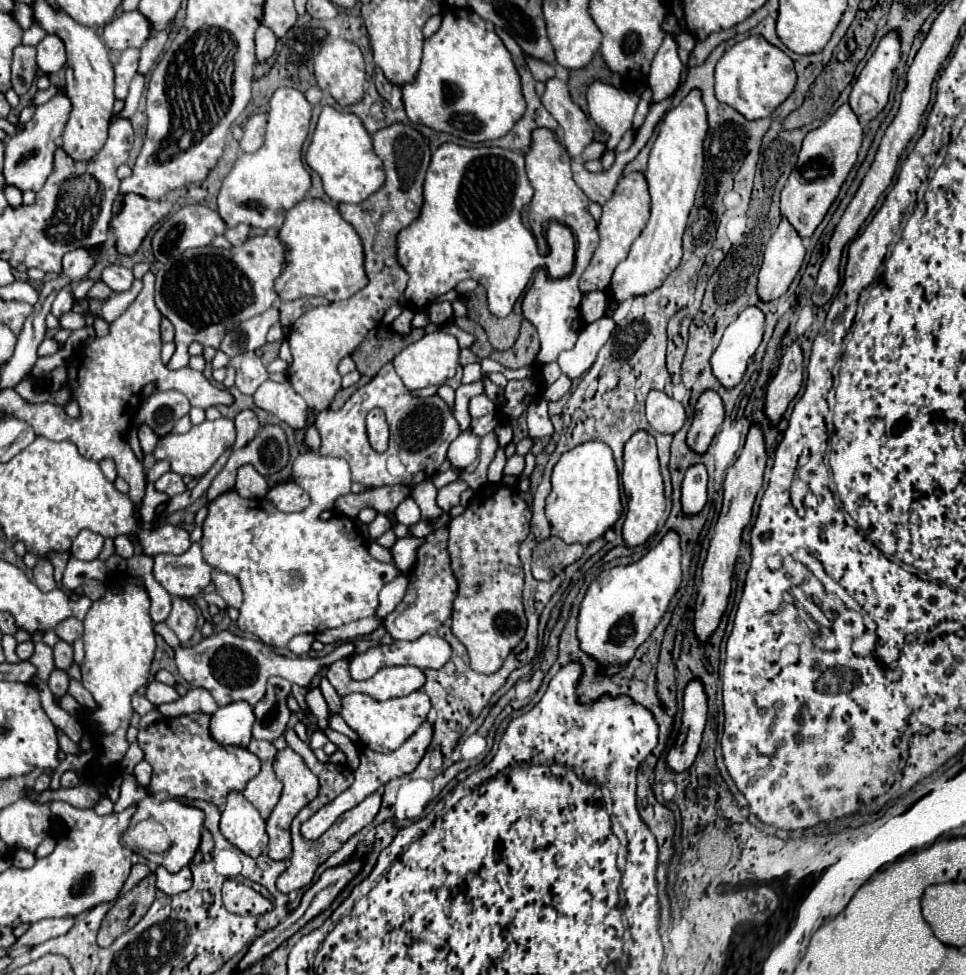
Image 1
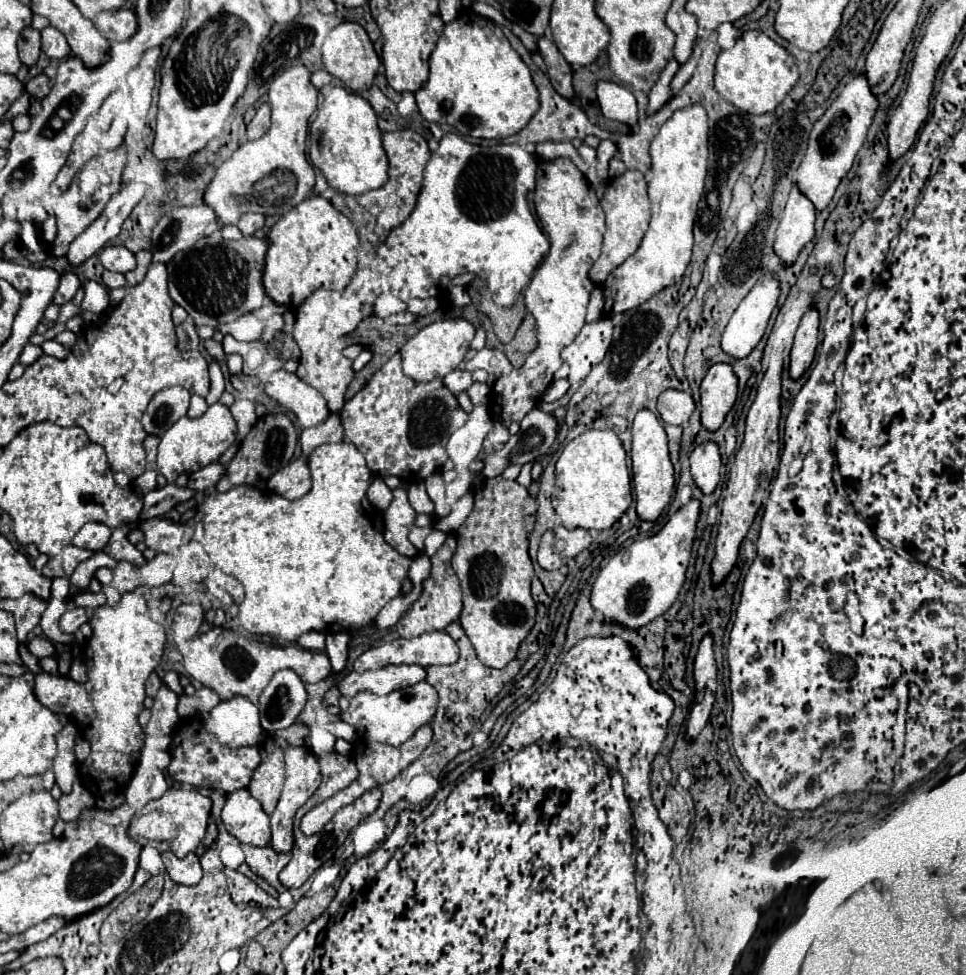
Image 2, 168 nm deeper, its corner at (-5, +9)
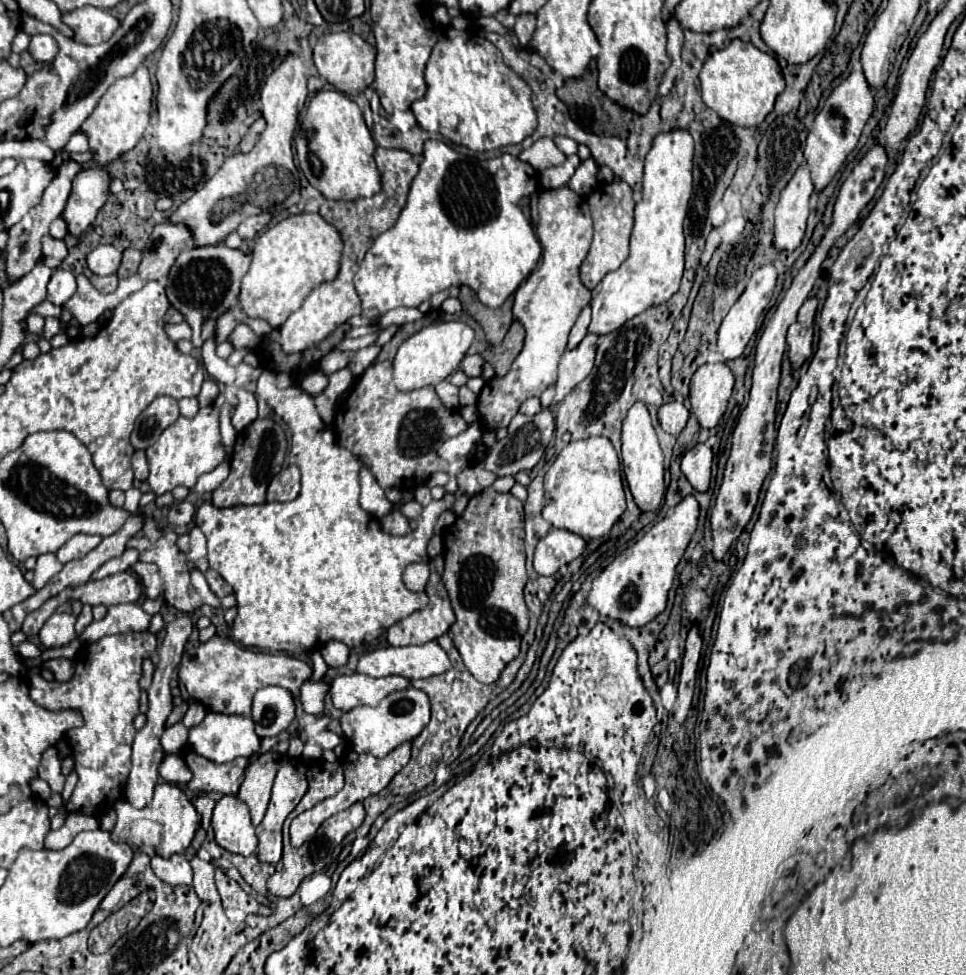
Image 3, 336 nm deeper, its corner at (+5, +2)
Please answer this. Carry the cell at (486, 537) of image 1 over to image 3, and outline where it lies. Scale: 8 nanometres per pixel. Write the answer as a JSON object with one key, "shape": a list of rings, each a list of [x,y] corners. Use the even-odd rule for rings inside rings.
{"shape":[[[493,488],[473,496],[465,512],[445,532],[443,582],[457,616],[449,636],[465,668],[483,684],[497,682],[503,668],[519,654],[521,636],[529,626],[529,612],[523,602],[527,582],[523,538],[523,504]]]}

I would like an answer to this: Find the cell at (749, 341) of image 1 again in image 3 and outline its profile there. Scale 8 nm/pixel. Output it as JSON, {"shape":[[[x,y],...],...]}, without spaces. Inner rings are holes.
{"shape":[[[767,264],[767,266],[761,266],[753,272],[745,292],[741,294],[741,298],[733,304],[733,308],[729,310],[729,314],[723,318],[721,322],[721,328],[717,332],[717,352],[721,354],[723,360],[735,360],[743,354],[749,338],[757,332],[757,322],[759,322],[759,316],[761,312],[767,308],[771,296],[773,296],[773,290],[775,290],[775,284],[777,284],[777,270],[773,264]]]}

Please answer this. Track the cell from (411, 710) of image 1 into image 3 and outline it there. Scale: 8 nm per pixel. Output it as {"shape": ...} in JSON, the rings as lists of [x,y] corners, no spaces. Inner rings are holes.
{"shape":[[[409,686],[407,690],[389,694],[377,706],[357,706],[343,712],[339,722],[343,728],[343,736],[355,752],[371,752],[377,758],[383,758],[403,742],[419,736],[419,732],[429,722],[429,698],[425,692]]]}

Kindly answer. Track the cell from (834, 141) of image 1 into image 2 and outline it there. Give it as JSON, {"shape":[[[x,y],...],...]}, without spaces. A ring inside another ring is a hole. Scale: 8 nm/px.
{"shape":[[[853,77],[845,89],[839,93],[839,97],[829,105],[829,109],[823,113],[819,121],[815,121],[813,131],[809,135],[809,145],[805,151],[805,157],[797,169],[797,187],[805,197],[809,197],[817,211],[823,211],[839,187],[841,179],[847,175],[847,171],[853,167],[855,155],[865,143],[867,129],[871,125],[871,119],[877,111],[877,97],[871,93],[871,87],[865,77]]]}

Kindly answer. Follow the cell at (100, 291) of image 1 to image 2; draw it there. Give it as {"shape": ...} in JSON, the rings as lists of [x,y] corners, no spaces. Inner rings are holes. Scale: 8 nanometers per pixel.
{"shape":[[[105,271],[103,273],[103,285],[113,289],[113,287],[125,287],[125,277],[121,273],[113,273],[113,271]]]}

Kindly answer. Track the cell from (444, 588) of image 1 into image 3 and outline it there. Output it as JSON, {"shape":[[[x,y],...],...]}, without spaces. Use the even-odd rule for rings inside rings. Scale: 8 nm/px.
{"shape":[[[443,556],[431,558],[429,560],[429,568],[431,568],[431,578],[429,578],[427,588],[425,588],[425,594],[429,596],[429,606],[425,610],[417,610],[413,614],[409,614],[405,620],[399,620],[395,626],[391,626],[386,631],[386,640],[390,646],[400,647],[409,646],[409,644],[425,644],[429,640],[435,640],[435,638],[443,636],[451,628],[451,624],[455,622],[455,614],[453,614],[453,608],[451,608],[445,584],[441,580]]]}

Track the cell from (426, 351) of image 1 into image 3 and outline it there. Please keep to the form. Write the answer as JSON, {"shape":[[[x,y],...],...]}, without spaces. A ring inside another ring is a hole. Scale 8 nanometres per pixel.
{"shape":[[[462,320],[439,321],[425,326],[423,330],[415,332],[399,346],[397,356],[393,360],[395,386],[401,392],[409,392],[413,388],[435,386],[443,382],[449,374],[453,374],[459,368],[471,342],[473,342],[473,330]]]}

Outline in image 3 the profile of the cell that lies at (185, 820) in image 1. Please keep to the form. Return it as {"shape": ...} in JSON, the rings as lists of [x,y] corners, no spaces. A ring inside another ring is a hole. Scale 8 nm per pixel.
{"shape":[[[167,782],[155,786],[153,800],[143,810],[137,810],[129,802],[121,800],[115,804],[115,814],[117,814],[117,822],[115,828],[111,830],[111,838],[115,842],[125,842],[131,848],[153,848],[163,858],[185,852],[201,822],[199,812],[187,800],[185,792],[179,786]]]}

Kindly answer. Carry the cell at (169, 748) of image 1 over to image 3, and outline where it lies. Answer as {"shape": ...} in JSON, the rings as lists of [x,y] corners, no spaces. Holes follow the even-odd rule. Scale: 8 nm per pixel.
{"shape":[[[185,748],[181,756],[193,774],[193,778],[187,784],[189,790],[193,792],[219,792],[235,796],[249,764],[249,760],[245,757],[236,758],[225,764],[215,764],[199,756],[191,748]]]}

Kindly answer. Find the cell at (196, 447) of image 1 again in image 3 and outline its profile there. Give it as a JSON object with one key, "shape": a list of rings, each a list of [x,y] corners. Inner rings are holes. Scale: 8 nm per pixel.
{"shape":[[[207,406],[197,412],[195,418],[179,418],[175,424],[163,430],[157,442],[145,450],[149,460],[149,486],[155,494],[165,494],[175,486],[193,488],[197,478],[205,472],[211,472],[225,458],[225,450],[219,434],[219,408]]]}

